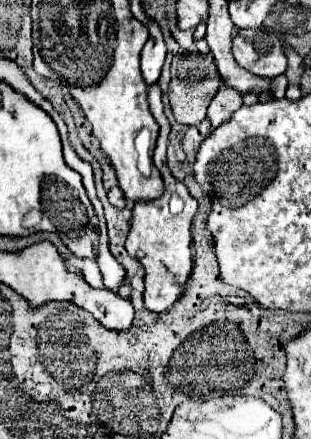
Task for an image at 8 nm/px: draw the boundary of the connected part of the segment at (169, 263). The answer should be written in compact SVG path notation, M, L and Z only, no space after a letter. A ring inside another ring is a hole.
M154 83L150 87L148 93L148 101L150 101L150 111L154 115L154 119L160 125L160 135L158 135L158 143L154 149L154 165L156 169L162 173L162 181L166 185L166 193L154 201L136 201L134 209L132 209L132 227L126 239L126 251L130 253L130 257L134 257L136 261L140 261L140 265L146 269L146 289L144 289L144 303L150 311L166 311L174 305L174 301L184 293L188 275L192 271L192 251L190 251L190 225L192 225L192 217L198 209L198 201L186 191L186 187L172 177L168 165L166 165L166 141L168 141L168 133L170 133L170 125L164 123L166 115L164 115L164 105L162 105L162 93L160 93L160 85ZM176 191L182 199L184 199L184 209L178 215L172 215L168 209L168 199L170 193Z

